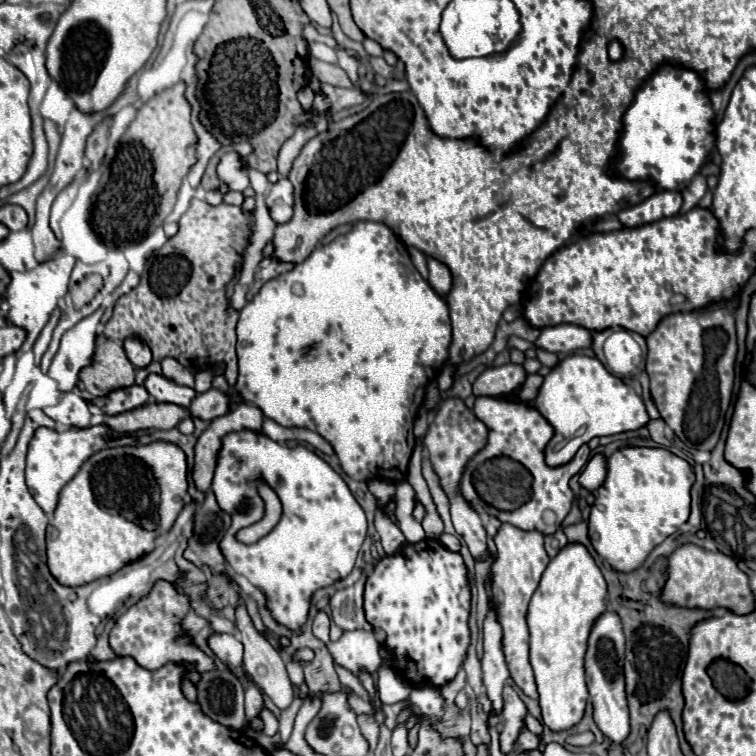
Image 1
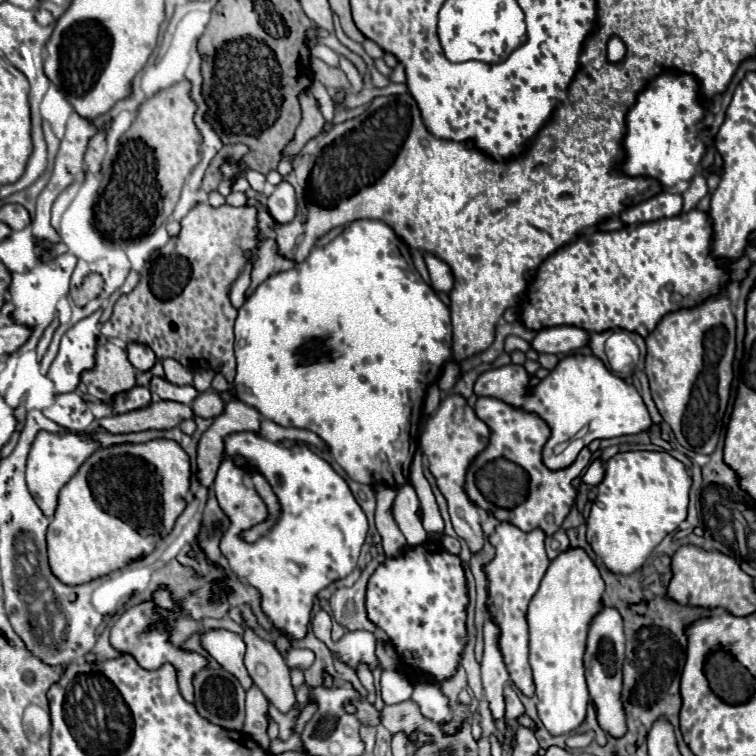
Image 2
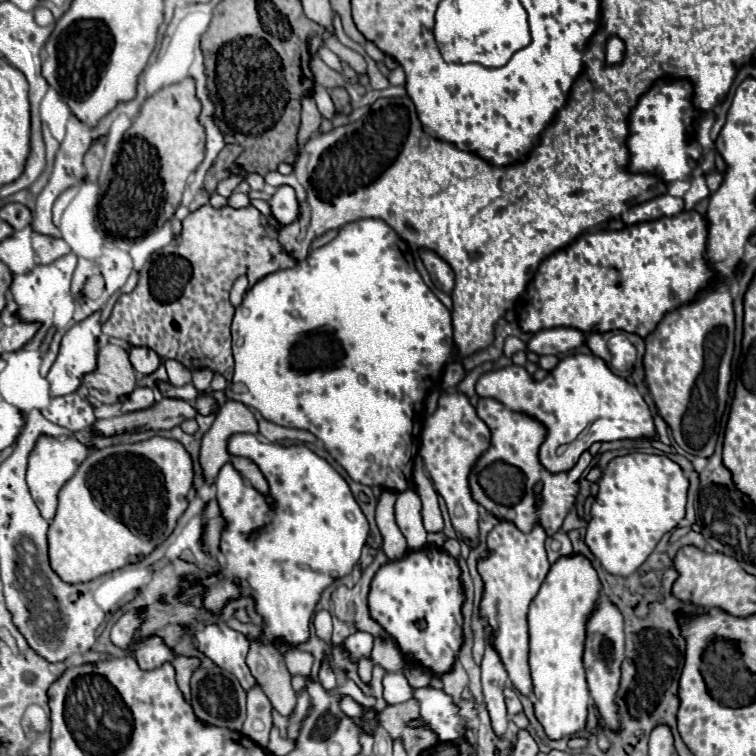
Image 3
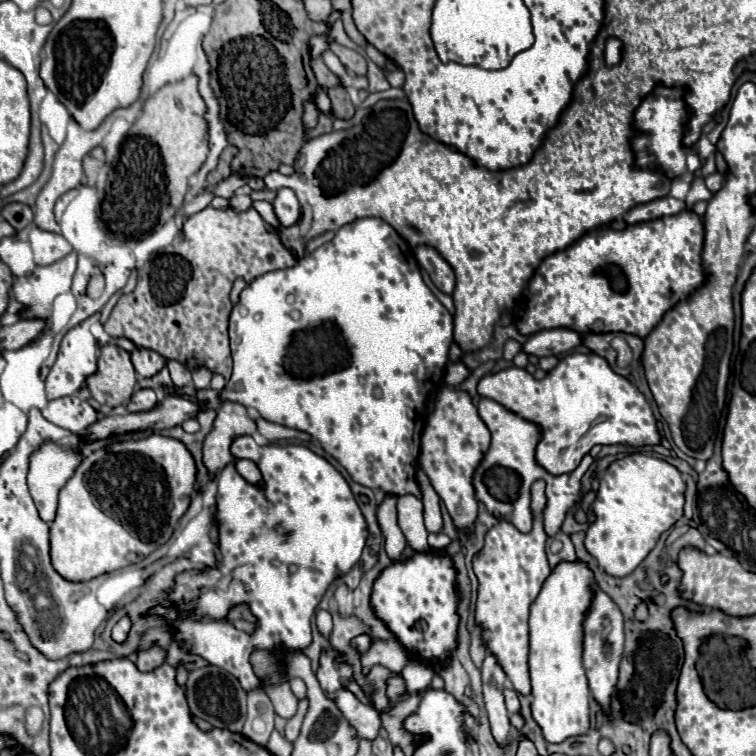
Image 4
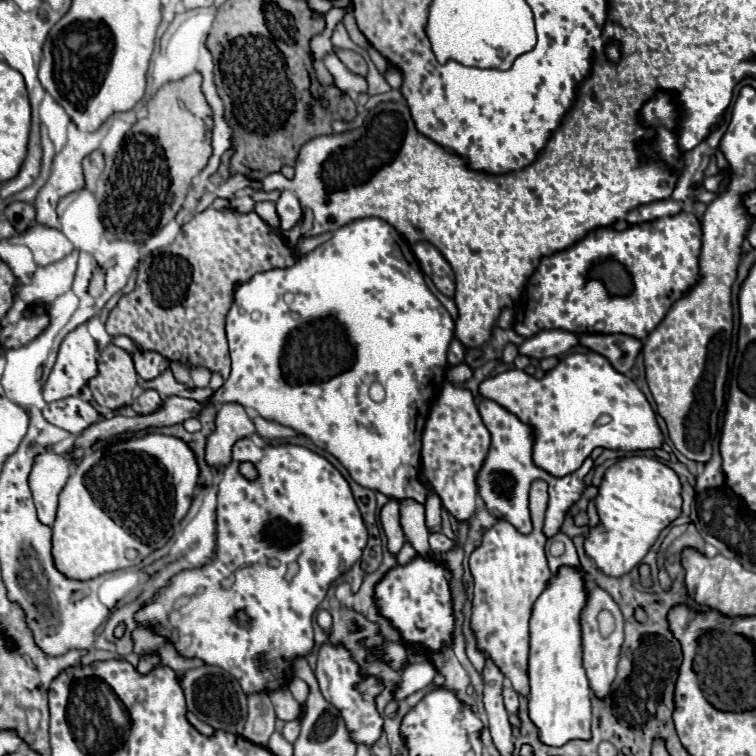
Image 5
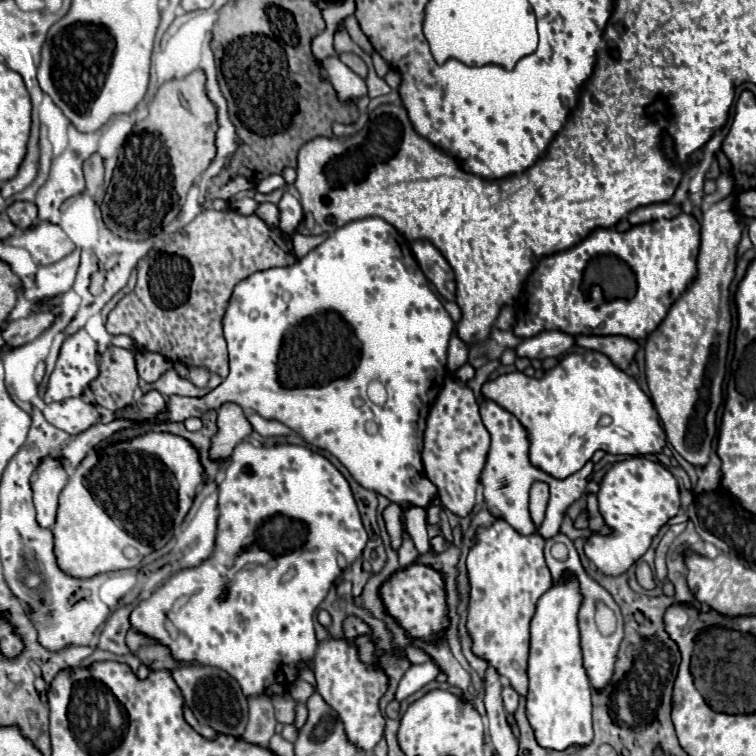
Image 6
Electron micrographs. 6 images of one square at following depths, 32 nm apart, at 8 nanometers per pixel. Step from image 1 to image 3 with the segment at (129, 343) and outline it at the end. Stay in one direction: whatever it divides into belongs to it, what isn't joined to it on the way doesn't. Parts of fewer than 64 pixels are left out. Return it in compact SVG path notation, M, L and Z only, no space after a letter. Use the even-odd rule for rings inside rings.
M134 346L130 350L130 362L134 370L142 376L148 376L154 370L158 370L158 366L162 366L162 358L156 356L156 352L152 352L150 348L140 348L140 346Z

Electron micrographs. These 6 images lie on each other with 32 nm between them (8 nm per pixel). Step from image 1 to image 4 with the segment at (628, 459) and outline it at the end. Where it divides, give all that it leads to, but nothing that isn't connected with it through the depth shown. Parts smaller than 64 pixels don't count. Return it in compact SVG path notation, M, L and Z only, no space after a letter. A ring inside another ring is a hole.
M628 454L604 472L592 506L596 522L586 532L586 550L606 574L628 576L648 556L660 534L682 516L684 480L674 466L660 458Z

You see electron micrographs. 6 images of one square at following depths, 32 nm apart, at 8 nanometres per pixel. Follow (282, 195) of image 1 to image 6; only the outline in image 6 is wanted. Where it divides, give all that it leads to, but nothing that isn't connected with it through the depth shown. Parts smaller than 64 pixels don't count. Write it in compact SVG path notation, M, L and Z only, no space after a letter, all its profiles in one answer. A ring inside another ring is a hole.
M284 192L282 200L278 202L278 208L280 208L280 230L284 234L296 232L296 228L304 220L304 210L300 200L292 192Z

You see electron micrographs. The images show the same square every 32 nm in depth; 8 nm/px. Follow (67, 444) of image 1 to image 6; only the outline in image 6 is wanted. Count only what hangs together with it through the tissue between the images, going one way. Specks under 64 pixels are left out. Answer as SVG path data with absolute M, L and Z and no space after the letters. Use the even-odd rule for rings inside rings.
M46 458L38 468L38 478L32 484L36 520L42 528L52 528L56 522L58 496L66 486L66 468L60 460Z

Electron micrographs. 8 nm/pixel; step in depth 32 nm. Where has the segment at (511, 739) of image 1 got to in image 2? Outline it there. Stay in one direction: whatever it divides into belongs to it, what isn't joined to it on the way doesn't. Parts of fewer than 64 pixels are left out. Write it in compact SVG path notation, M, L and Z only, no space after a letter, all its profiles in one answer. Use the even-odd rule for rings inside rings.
M510 686L504 688L504 698L506 698L506 718L508 718L508 724L516 726L516 716L524 714L524 706L522 706L518 694Z

